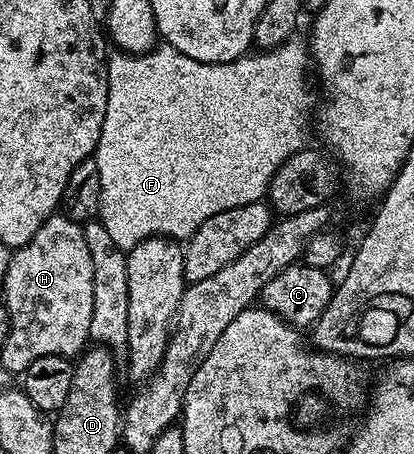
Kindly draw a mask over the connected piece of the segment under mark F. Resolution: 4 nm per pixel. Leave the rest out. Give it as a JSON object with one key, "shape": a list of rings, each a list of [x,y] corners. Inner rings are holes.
{"shape":[[[290,39],[282,43],[282,45],[276,45],[273,49],[268,51],[253,51],[248,55],[241,57],[238,61],[232,61],[231,63],[199,63],[199,59],[191,59],[187,55],[183,55],[177,49],[174,49],[172,45],[164,43],[158,44],[147,53],[125,53],[114,52],[109,57],[109,86],[107,87],[107,115],[103,119],[103,127],[101,128],[101,134],[99,135],[99,143],[95,150],[95,160],[99,171],[99,187],[101,188],[101,205],[99,212],[100,223],[107,229],[108,234],[111,235],[112,242],[115,243],[115,247],[128,251],[135,248],[139,243],[143,243],[148,237],[168,237],[177,239],[188,239],[193,236],[199,227],[203,227],[203,223],[207,223],[207,219],[211,219],[211,215],[219,215],[219,211],[231,211],[231,207],[243,207],[247,203],[255,203],[262,200],[268,194],[269,184],[271,179],[275,175],[275,171],[279,171],[279,167],[283,167],[283,163],[287,159],[291,159],[291,155],[295,155],[299,150],[306,148],[307,142],[305,141],[311,137],[311,109],[309,113],[309,104],[312,103],[313,97],[309,94],[309,73],[311,77],[311,58],[309,51],[304,40],[297,41],[298,39]]]}

